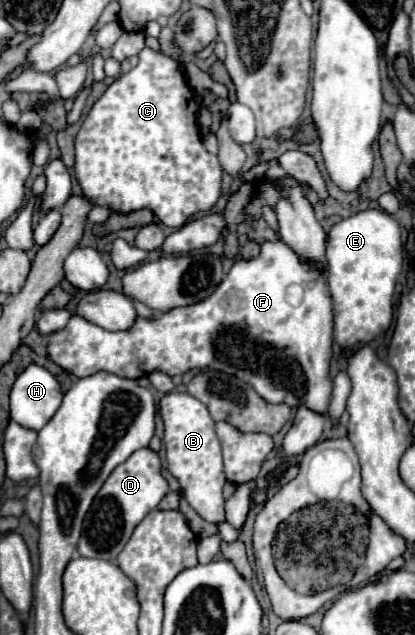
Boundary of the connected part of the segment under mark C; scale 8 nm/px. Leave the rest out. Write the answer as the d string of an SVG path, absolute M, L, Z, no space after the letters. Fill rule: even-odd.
M144 48L138 58L138 66L114 80L82 122L76 136L74 172L86 200L118 214L148 208L160 224L178 230L196 212L208 212L214 208L222 194L222 166L218 156L210 154L202 144L196 124L200 104L184 80L182 66L174 58L150 48Z

